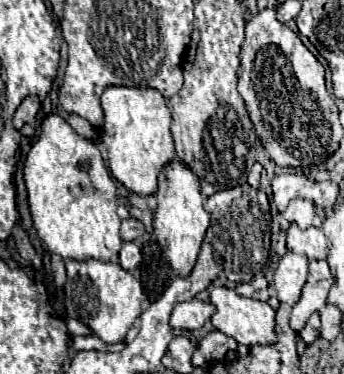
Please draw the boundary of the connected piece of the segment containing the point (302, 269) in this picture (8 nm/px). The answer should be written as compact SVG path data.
M287 252L281 258L275 272L275 288L279 302L285 302L289 306L297 304L305 280L307 280L307 258L295 252Z

